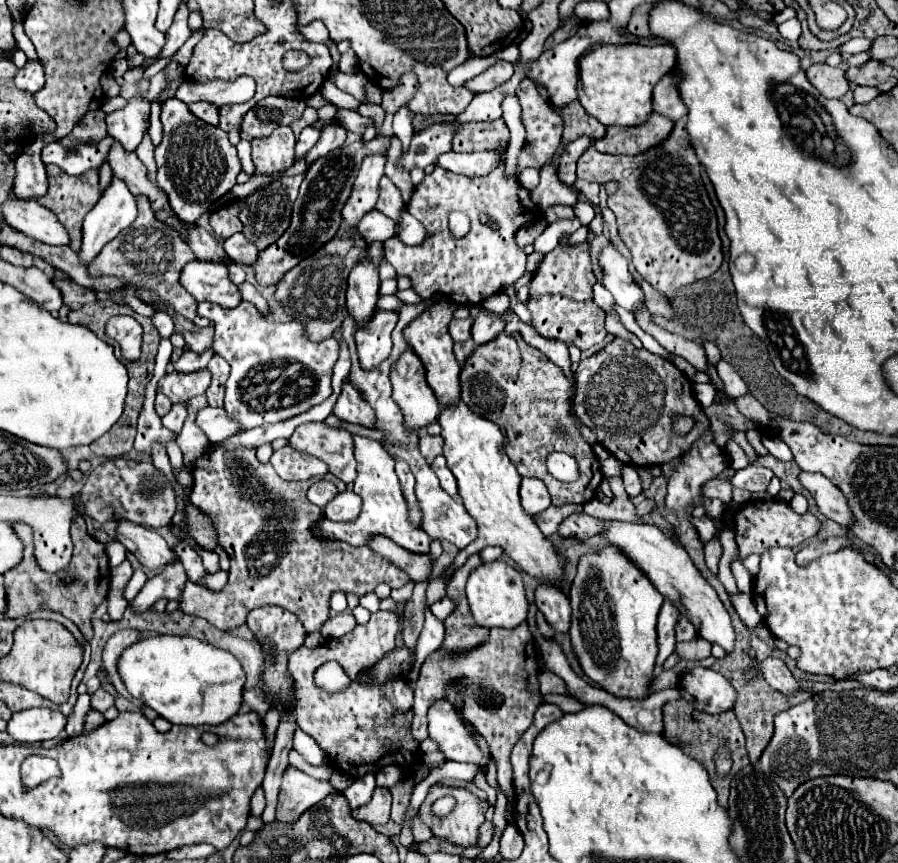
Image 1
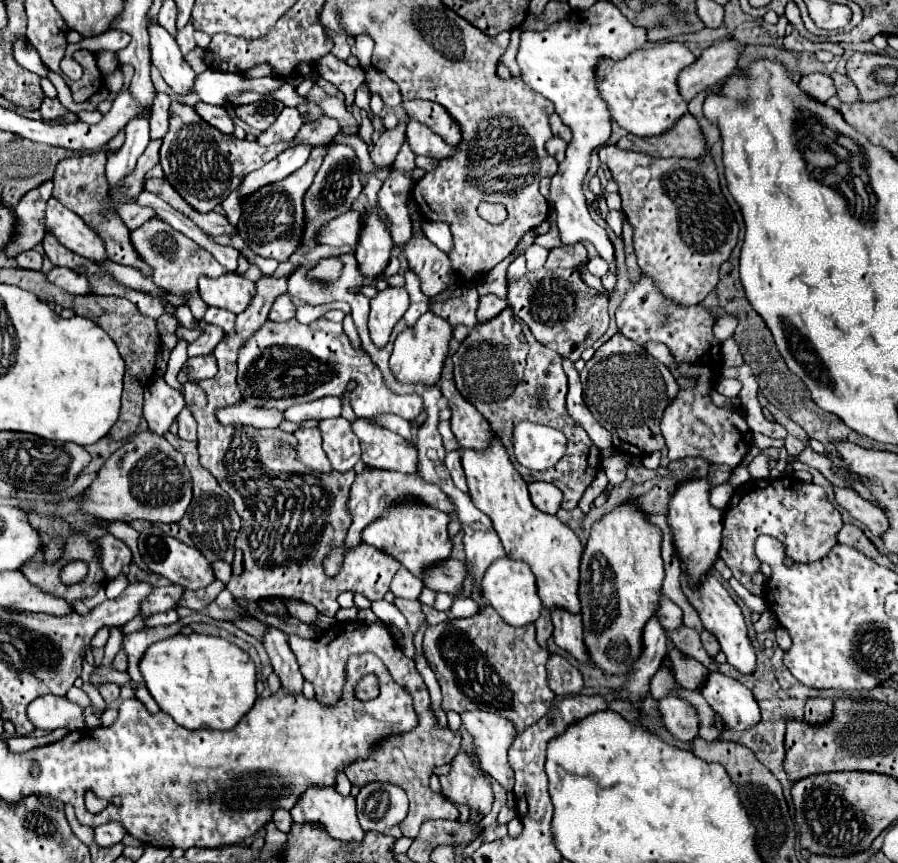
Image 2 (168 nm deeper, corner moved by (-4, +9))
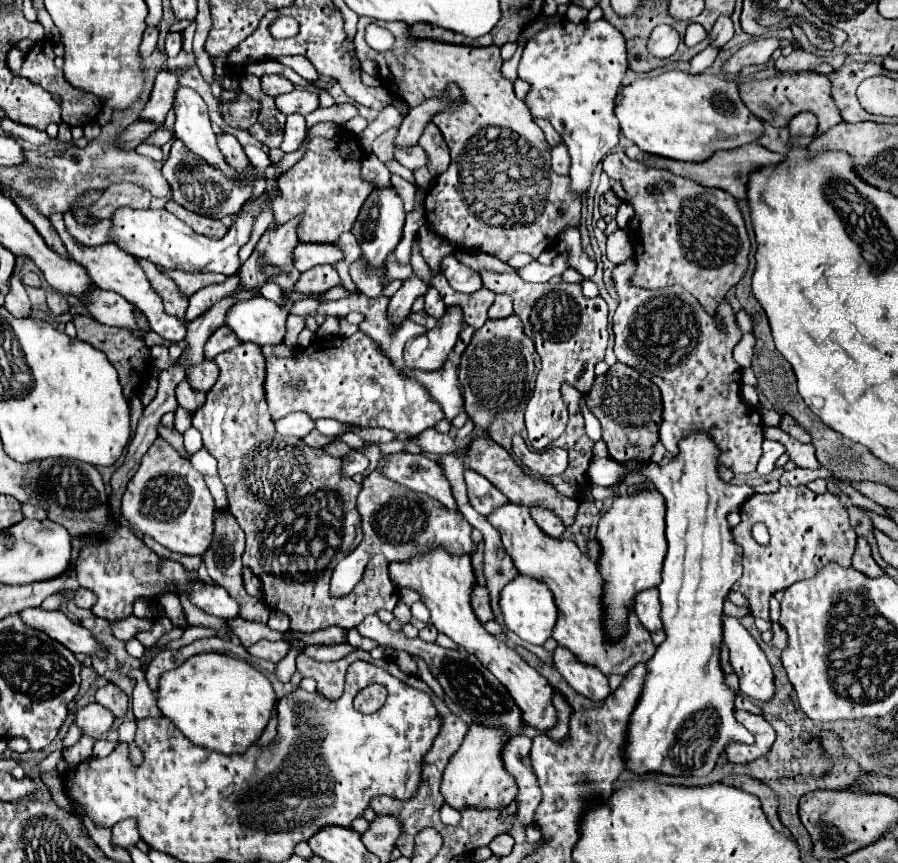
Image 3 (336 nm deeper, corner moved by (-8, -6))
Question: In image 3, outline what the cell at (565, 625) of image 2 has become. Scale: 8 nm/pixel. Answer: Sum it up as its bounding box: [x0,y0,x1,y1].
[554,647,612,701]

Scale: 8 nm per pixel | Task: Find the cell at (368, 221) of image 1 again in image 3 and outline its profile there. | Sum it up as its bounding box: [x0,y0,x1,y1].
[292,243,344,273]

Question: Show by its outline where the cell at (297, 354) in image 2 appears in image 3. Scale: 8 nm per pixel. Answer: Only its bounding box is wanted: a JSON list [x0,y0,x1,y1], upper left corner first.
[266,331,444,435]

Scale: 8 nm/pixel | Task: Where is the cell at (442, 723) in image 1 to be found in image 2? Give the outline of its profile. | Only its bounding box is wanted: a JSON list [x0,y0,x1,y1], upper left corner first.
[460,710,516,792]

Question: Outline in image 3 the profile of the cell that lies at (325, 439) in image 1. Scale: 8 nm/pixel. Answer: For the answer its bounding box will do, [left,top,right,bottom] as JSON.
[342,449,368,477]

